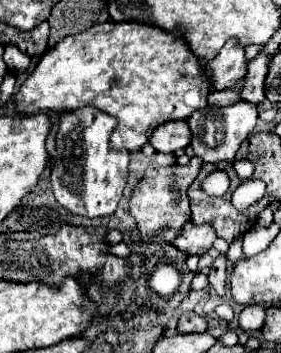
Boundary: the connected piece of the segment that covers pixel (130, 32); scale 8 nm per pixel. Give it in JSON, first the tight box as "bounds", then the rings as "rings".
{"bounds":[16,21,210,151],"rings":[[[106,21],[48,49],[22,83],[16,103],[18,113],[56,113],[94,105],[118,117],[110,145],[138,151],[158,125],[188,119],[196,109],[204,109],[208,93],[210,79],[200,59],[176,33],[148,23]]]}

